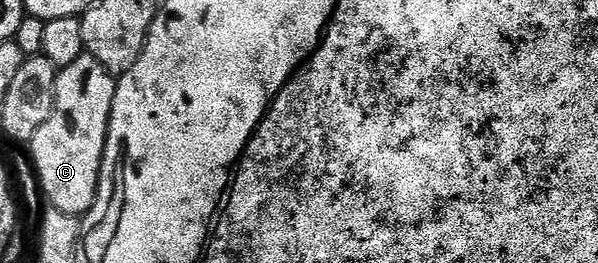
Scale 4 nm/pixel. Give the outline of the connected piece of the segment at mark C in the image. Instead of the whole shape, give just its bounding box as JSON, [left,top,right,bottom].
[34,54,116,216]

